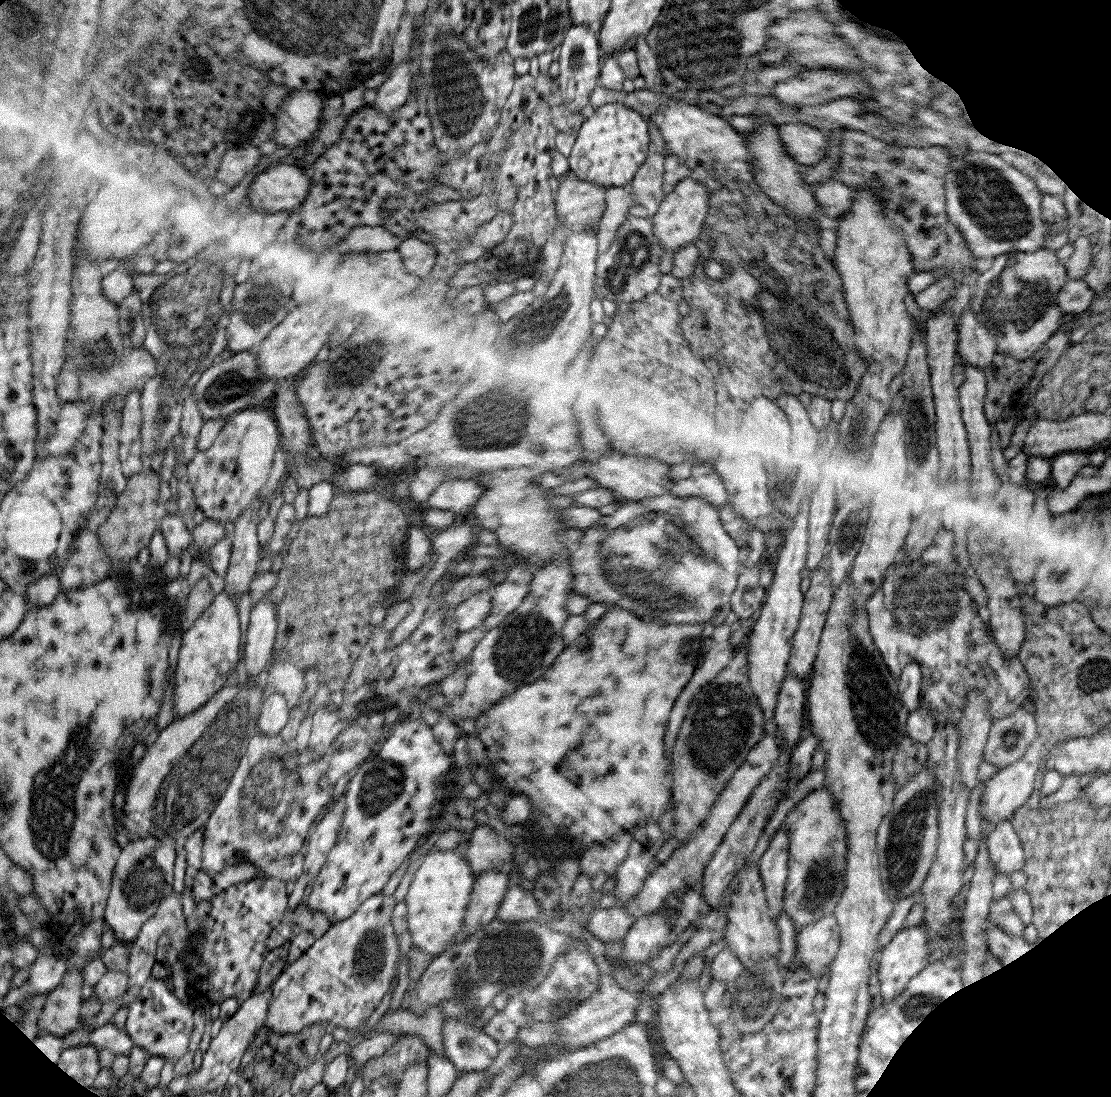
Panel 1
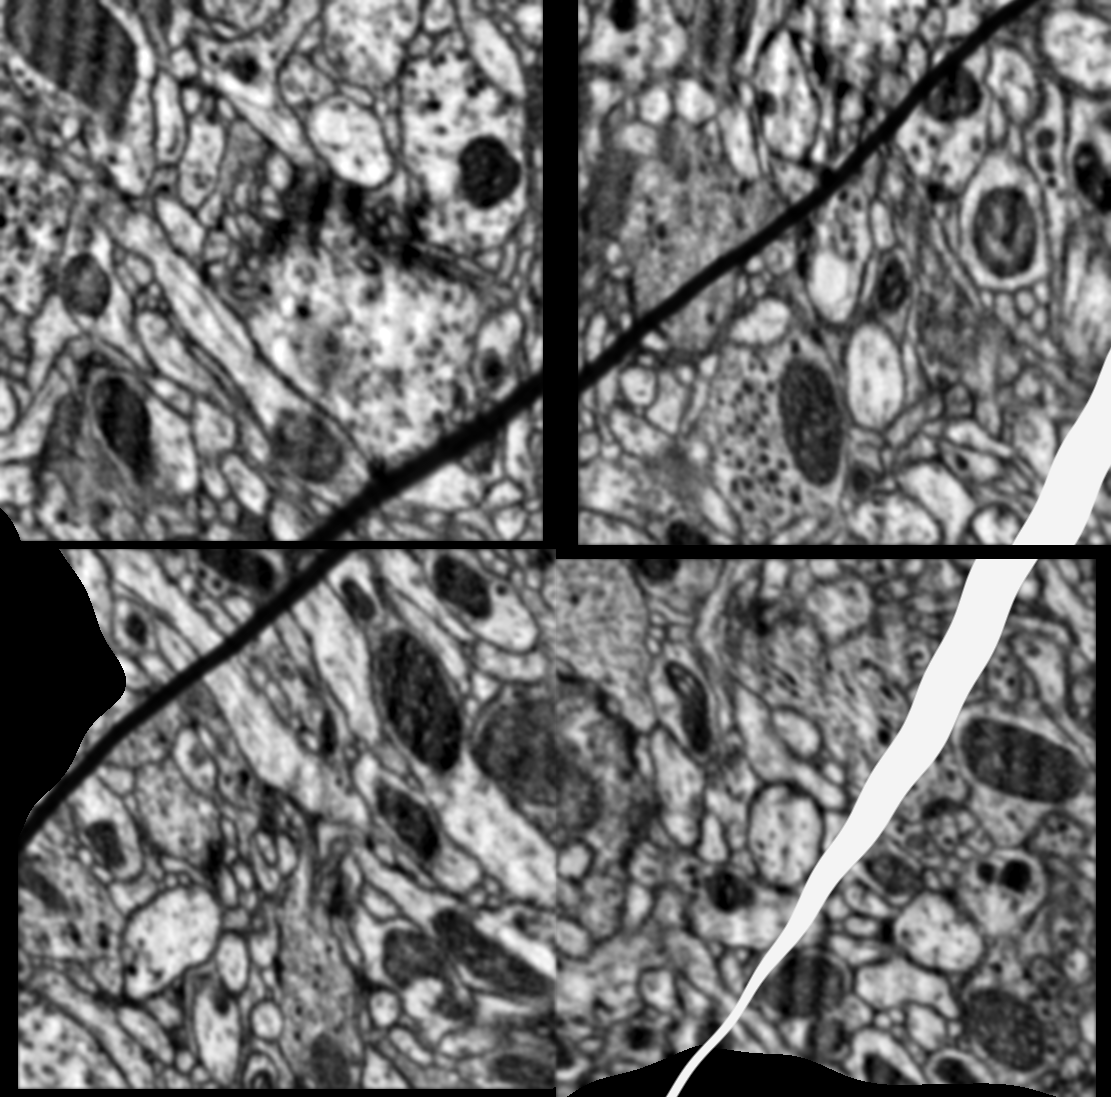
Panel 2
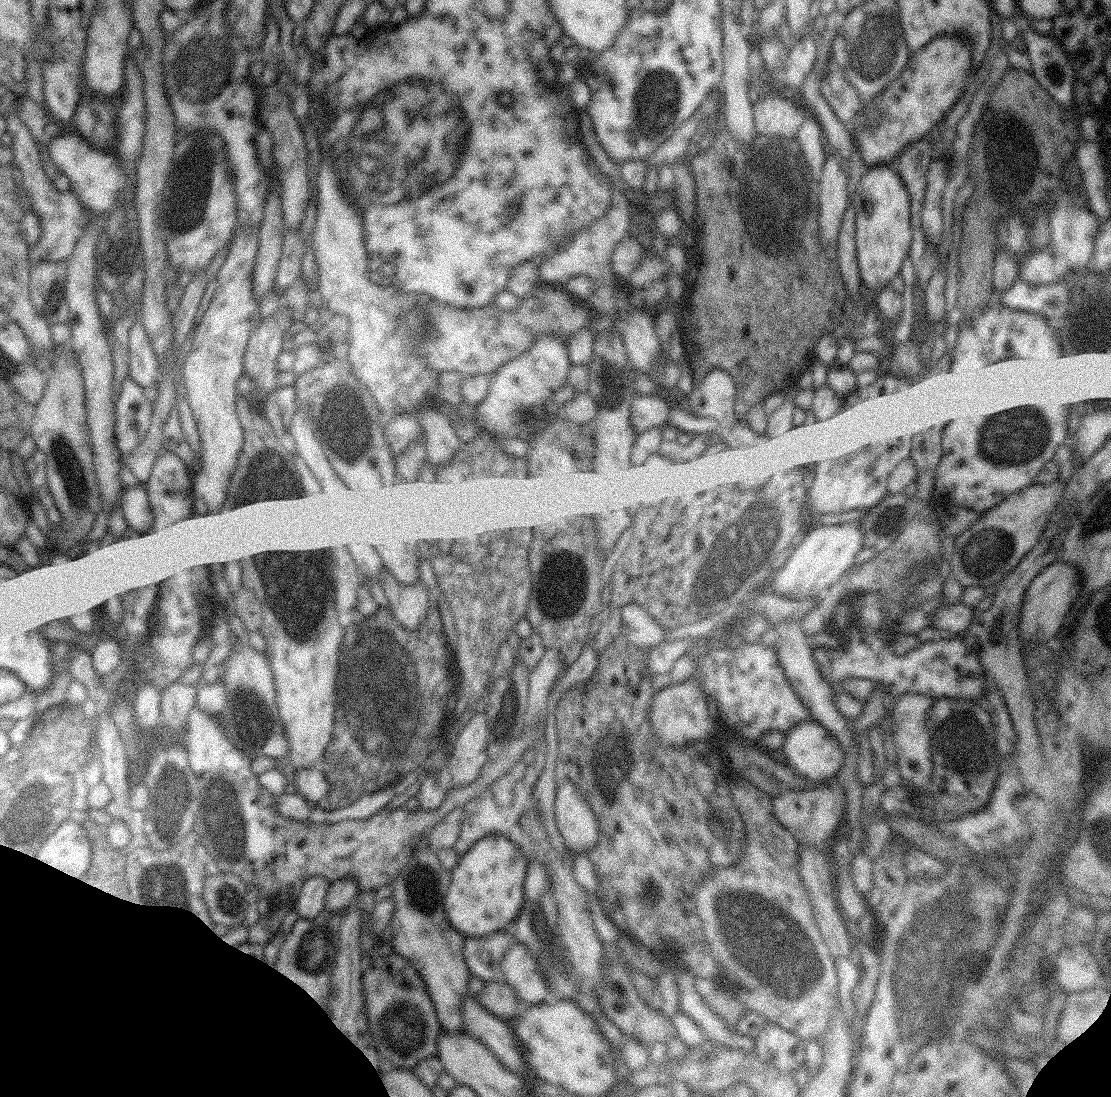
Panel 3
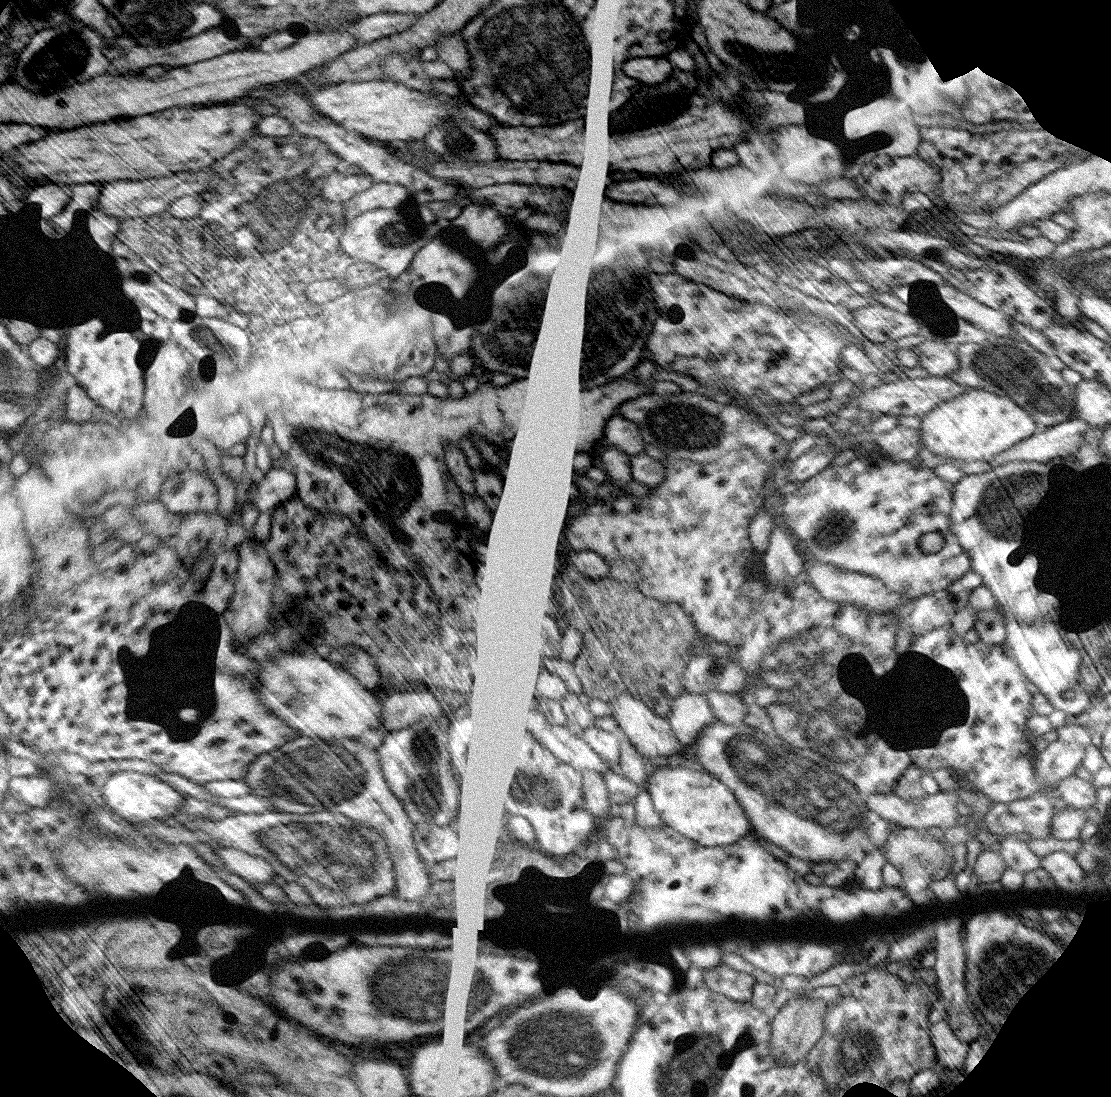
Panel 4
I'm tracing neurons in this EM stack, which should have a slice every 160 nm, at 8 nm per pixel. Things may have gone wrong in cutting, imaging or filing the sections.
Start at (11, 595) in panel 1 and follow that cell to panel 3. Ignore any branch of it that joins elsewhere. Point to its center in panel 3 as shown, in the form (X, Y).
(1073, 230)

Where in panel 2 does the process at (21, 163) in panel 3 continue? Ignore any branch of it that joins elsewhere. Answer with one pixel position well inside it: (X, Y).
(89, 578)

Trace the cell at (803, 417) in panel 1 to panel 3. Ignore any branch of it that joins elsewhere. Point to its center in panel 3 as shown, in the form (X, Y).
(409, 607)

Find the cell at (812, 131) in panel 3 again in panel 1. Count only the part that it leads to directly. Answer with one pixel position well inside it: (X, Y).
(273, 715)

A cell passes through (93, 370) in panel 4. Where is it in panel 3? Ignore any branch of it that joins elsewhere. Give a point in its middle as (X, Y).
(486, 889)

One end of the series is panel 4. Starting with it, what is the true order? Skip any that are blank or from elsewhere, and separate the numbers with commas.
4, 1, 2, 3

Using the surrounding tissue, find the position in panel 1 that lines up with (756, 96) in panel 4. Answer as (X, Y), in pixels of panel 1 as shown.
(873, 814)

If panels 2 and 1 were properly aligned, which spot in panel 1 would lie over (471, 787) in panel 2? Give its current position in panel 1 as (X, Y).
(865, 366)

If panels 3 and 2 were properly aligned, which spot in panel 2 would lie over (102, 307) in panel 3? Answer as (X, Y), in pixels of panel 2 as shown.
(177, 591)

